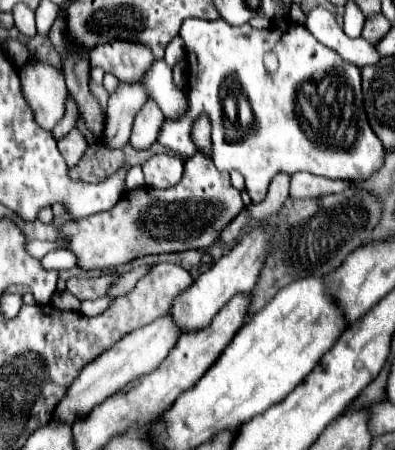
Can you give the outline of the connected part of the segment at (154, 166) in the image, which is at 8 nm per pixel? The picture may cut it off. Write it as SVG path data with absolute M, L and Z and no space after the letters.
M153 155L145 165L143 165L143 173L145 173L145 181L149 187L153 189L167 189L173 187L181 181L183 177L183 165L185 159L179 155Z

